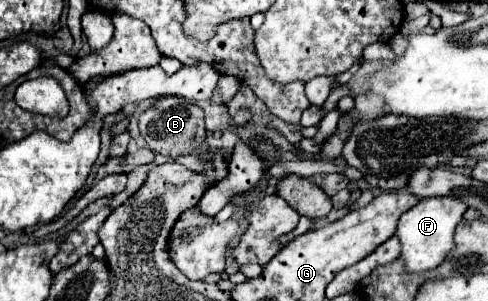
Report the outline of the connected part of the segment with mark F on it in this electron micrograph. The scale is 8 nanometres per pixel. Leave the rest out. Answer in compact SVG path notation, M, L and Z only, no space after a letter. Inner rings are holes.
M429 197L421 199L417 207L413 207L409 213L405 213L399 219L397 237L401 239L401 257L405 259L405 271L409 273L423 273L429 269L435 269L439 263L445 261L447 251L451 251L453 245L453 233L457 223L463 219L463 213L467 211L465 203L461 199L453 197Z

